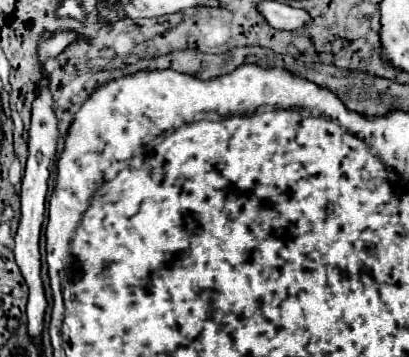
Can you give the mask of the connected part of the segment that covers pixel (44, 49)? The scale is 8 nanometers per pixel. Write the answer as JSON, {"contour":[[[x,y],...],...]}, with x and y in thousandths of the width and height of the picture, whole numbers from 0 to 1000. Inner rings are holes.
{"contour":[[[105,90],[105,112],[95,123],[95,174],[110,179],[115,168],[130,168],[139,151],[149,151],[174,118],[183,112],[178,90]]]}

